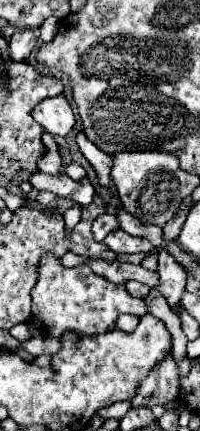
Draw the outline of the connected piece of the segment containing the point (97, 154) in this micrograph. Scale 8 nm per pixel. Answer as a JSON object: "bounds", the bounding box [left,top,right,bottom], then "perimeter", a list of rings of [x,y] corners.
{"bounds":[76,132,114,196],"perimeter":[[[78,132],[76,142],[78,142],[80,152],[84,154],[84,158],[86,158],[86,160],[92,164],[92,168],[96,170],[96,176],[98,176],[100,186],[106,188],[106,190],[110,192],[110,196],[112,196],[112,180],[110,180],[110,168],[112,168],[112,162],[114,162],[112,156],[106,154],[106,152],[102,152],[100,148],[96,148],[96,146],[86,138],[84,132]]]}

